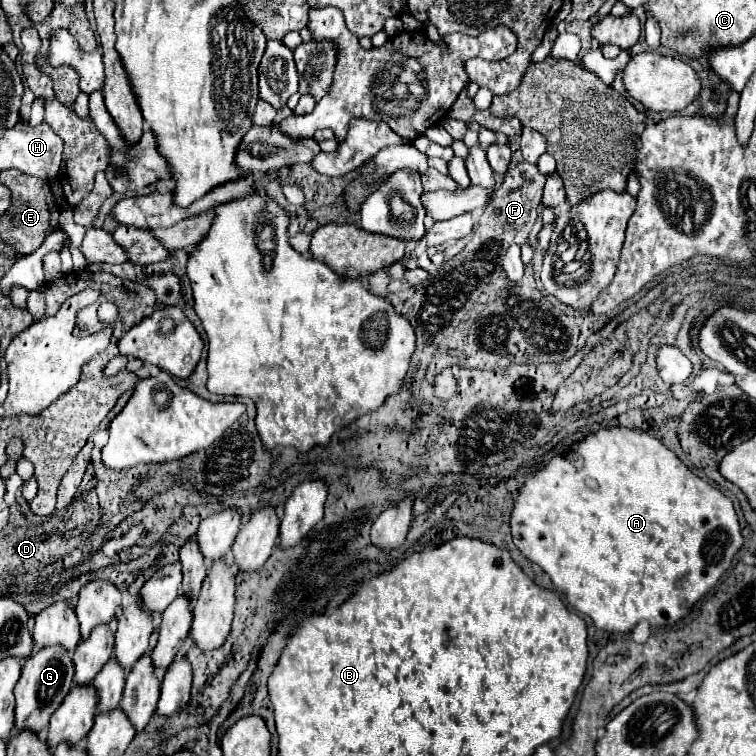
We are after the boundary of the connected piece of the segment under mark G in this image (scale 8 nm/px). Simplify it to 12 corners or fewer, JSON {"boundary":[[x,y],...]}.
{"boundary":[[35,649],[15,685],[17,729],[45,731],[73,687],[71,653]]}

